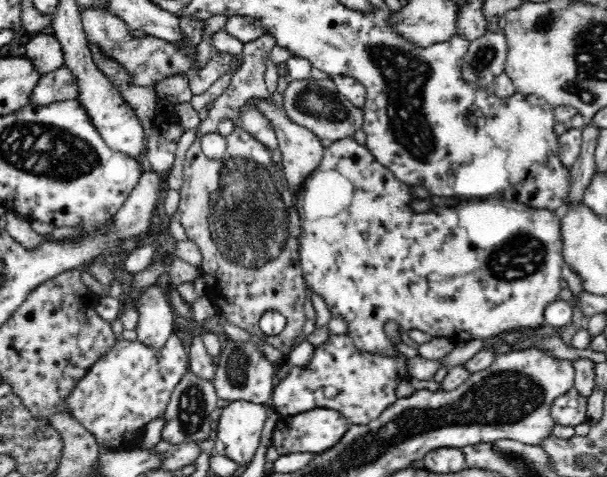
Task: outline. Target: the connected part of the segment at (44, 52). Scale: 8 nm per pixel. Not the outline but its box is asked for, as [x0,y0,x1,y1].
[25,30,65,77]

